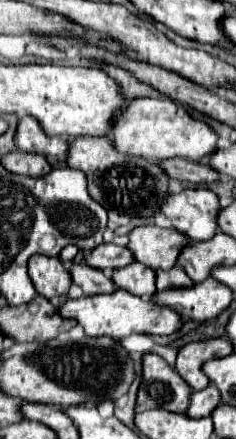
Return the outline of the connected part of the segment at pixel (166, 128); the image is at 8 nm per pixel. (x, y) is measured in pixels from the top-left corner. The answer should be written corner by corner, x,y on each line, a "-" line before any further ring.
137,98
125,106
125,110
117,116
113,124
113,138
117,150
129,156
141,156
151,160
167,160
167,158
187,158
195,162
203,162
217,152
219,134
203,122
195,120
185,106
173,102
171,98

